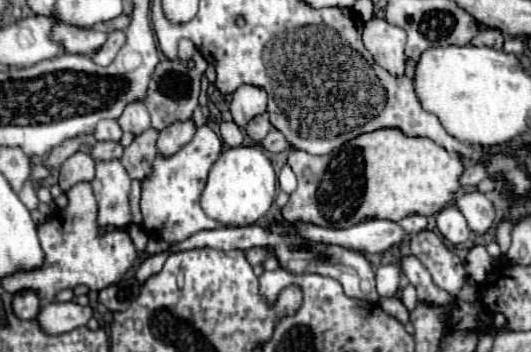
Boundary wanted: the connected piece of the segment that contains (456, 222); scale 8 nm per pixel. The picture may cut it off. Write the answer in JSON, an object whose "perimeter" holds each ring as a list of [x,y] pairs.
{"perimeter":[[[448,205],[446,209],[442,209],[436,215],[436,225],[438,231],[452,243],[452,245],[460,245],[470,237],[470,229],[468,223],[464,219],[464,215],[458,211],[456,205]]]}

